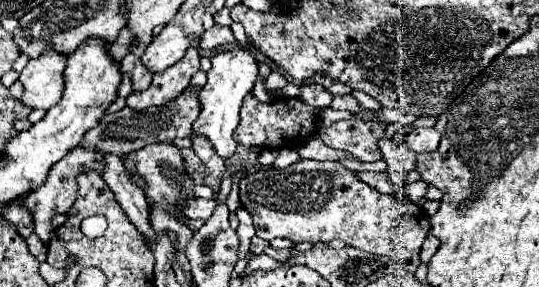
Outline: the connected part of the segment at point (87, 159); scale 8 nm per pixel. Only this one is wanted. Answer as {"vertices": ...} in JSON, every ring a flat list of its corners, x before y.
{"vertices":[[75,147,65,159,61,159,59,163,55,163,55,167,51,167,49,171,49,177,45,179,45,183,41,187,37,187,27,199,25,199,25,205,31,209,33,213,33,219,35,219,35,233,39,235,39,239,43,239,45,243,51,239,49,235,49,227,51,227,51,217,55,213,63,213,63,211,69,211,73,207,73,201,75,201,75,195,77,195,77,173,81,171,81,167,89,167,89,169,97,169,101,171,103,167,97,163,101,159,101,153,95,153,91,149,81,149,81,147]]}

